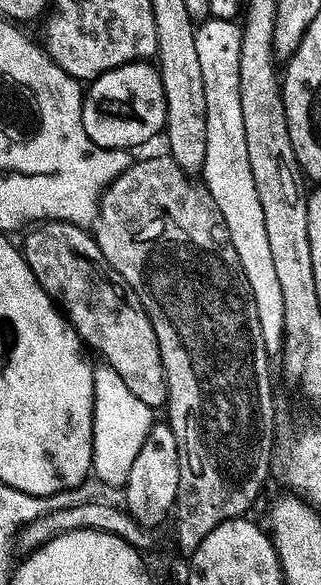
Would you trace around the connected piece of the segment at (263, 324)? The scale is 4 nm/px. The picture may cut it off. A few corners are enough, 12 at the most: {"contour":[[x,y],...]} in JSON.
{"contour":[[243,28],[196,31],[207,90],[203,184],[249,283],[261,341],[285,351],[283,286],[251,174]]}

